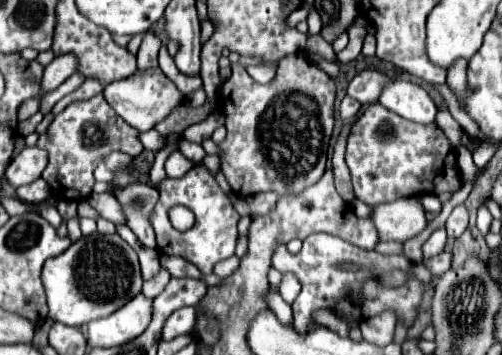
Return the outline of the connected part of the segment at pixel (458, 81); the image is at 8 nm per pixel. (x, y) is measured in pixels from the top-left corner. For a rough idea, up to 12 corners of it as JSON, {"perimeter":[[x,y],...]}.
{"perimeter":[[459,61],[447,83],[463,99],[463,89],[467,85],[465,69],[467,61]]}

